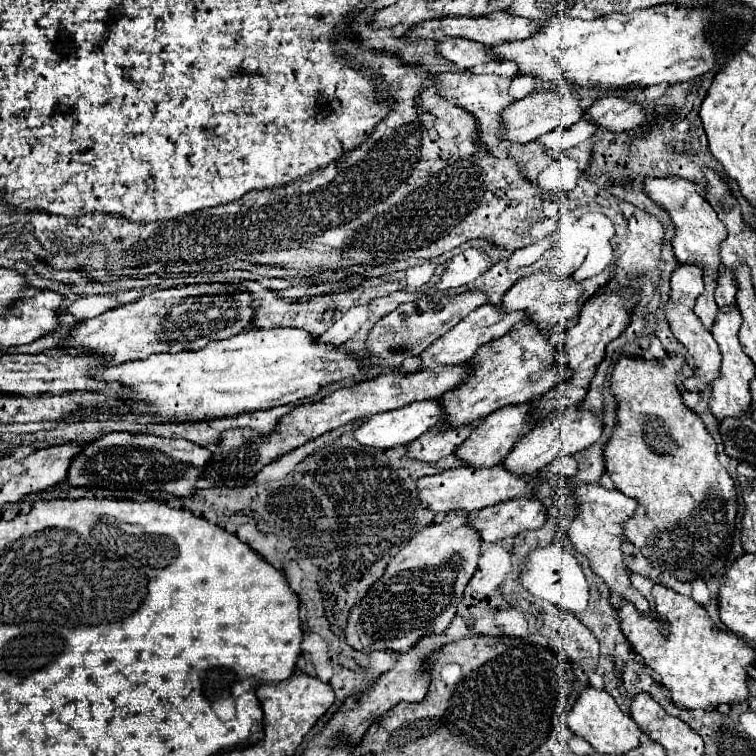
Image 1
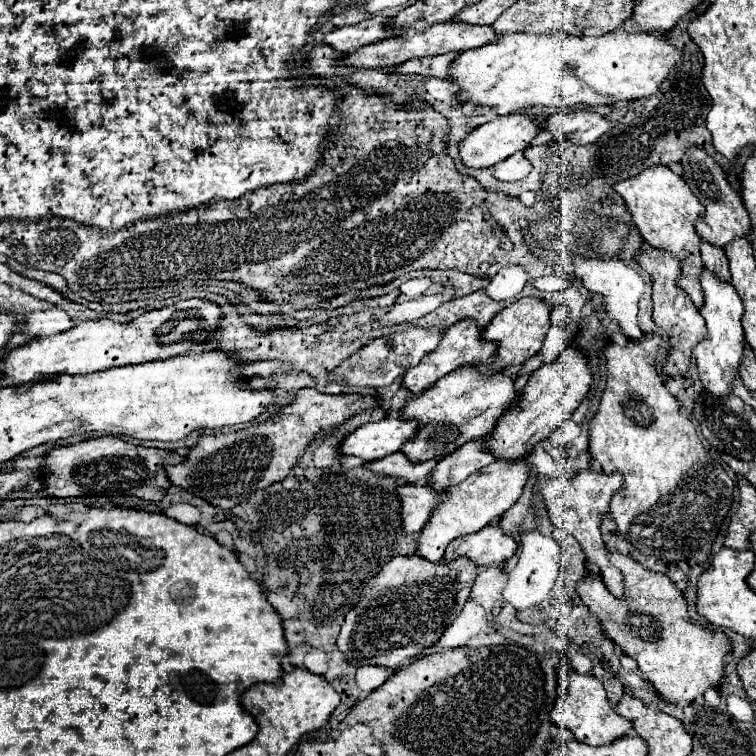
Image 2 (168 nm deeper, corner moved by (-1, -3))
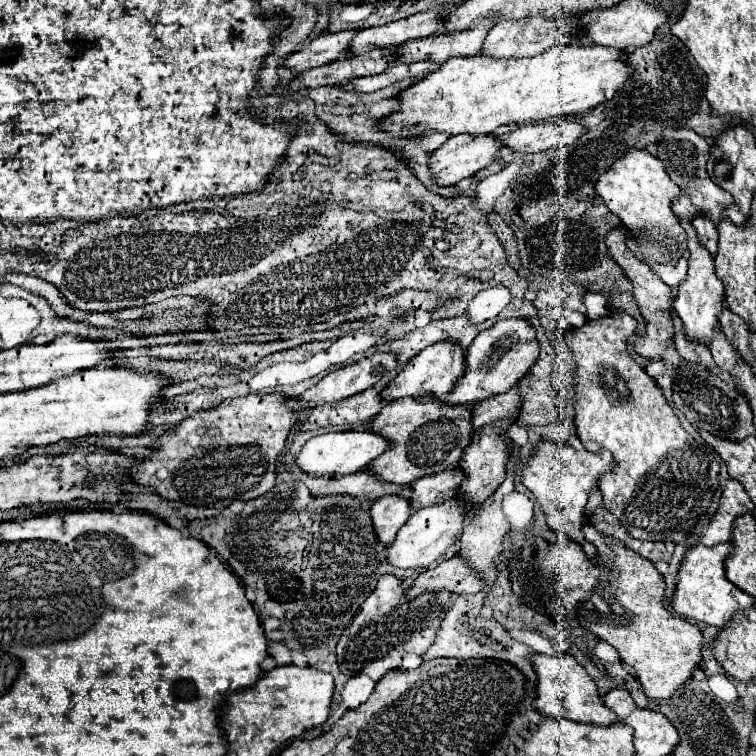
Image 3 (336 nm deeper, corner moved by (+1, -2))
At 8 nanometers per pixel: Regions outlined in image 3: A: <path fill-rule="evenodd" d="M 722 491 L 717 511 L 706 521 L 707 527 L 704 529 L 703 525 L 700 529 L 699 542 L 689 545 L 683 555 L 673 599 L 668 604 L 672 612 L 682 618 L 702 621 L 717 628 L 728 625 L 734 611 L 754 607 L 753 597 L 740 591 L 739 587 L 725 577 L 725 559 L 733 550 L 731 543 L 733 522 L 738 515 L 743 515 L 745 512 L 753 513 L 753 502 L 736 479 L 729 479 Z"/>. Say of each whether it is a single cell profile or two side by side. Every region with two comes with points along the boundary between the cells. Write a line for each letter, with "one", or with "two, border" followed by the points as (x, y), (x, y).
A: two, border (699, 542), (708, 545), (725, 541), (730, 542)

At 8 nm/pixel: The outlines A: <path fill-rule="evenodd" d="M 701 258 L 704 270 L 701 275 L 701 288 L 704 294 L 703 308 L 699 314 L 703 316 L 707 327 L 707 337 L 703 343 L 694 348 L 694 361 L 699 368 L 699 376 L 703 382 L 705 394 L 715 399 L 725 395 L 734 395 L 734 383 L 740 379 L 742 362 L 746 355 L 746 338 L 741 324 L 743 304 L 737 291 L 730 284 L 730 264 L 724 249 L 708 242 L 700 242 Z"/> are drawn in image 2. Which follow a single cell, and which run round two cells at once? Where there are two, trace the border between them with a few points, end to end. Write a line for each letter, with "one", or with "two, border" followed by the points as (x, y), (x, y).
A: two, border (704, 269), (717, 277), (729, 283)

